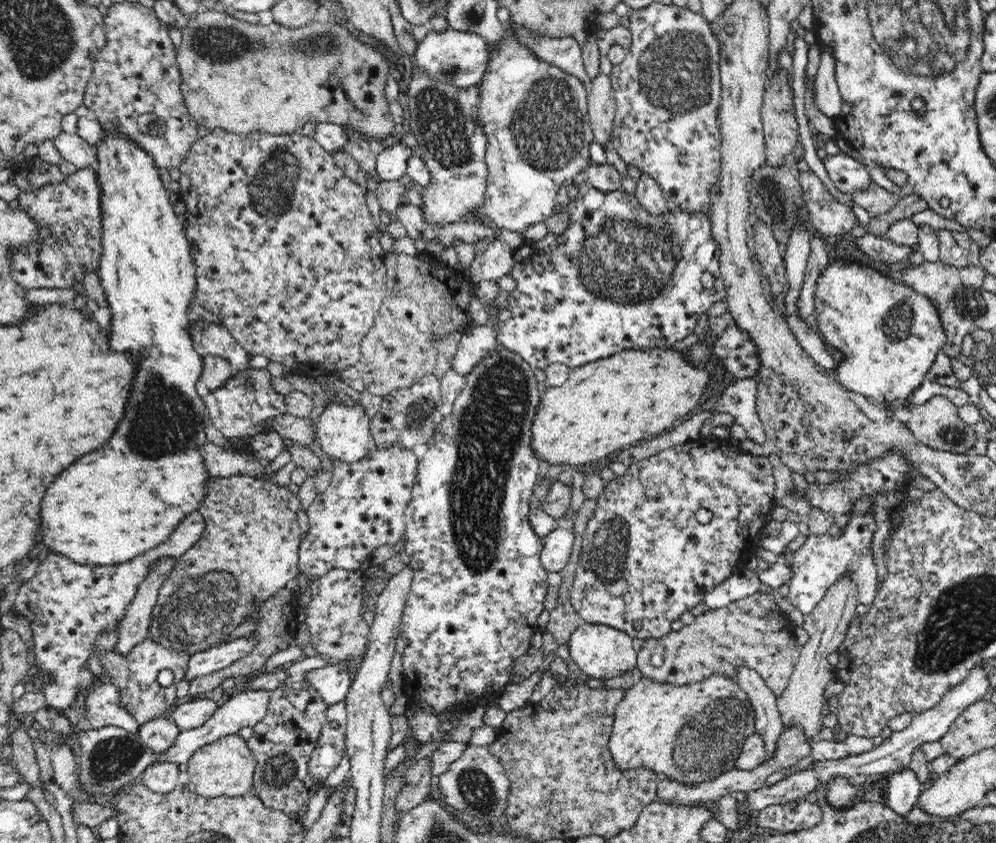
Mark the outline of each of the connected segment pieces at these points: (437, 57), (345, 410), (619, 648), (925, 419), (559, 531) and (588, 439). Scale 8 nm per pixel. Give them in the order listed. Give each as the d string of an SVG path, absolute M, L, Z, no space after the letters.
M450 26L442 32L430 30L415 52L415 66L425 70L429 76L439 82L460 88L468 88L482 82L489 65L490 45L477 32L454 30Z
M356 401L355 407L332 403L322 411L316 421L318 444L333 462L357 463L371 451L373 447L370 432L371 421L362 406L356 404Z
M586 623L574 632L568 646L570 656L578 668L596 680L616 678L637 668L637 652L634 650L633 639L626 632L610 626Z
M934 395L926 403L910 405L912 417L906 423L907 427L914 433L914 436L925 444L936 450L954 452L956 454L969 454L976 442L974 435L974 426L966 425L958 417L958 407L954 405L944 395Z
M557 525L548 536L542 538L543 549L540 551L542 567L548 573L560 573L570 557L574 548L574 531L570 525Z
M672 348L628 349L575 367L562 386L547 386L540 394L540 404L532 420L530 447L534 455L545 460L550 467L560 465L572 469L585 465L588 470L593 470L606 463L612 452L656 437L679 422L698 406L710 378L710 372L694 367L684 359L684 352Z

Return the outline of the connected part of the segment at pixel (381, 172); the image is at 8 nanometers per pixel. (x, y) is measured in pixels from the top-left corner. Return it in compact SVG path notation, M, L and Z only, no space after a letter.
M403 143L393 145L387 150L378 150L375 171L379 180L400 180L406 173L410 156L413 156L412 150Z

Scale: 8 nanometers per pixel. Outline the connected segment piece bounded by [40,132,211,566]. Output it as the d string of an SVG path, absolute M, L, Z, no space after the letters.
M105 133L105 140L100 143L96 149L98 152L98 168L97 177L102 187L101 207L102 207L102 254L99 262L98 273L108 306L111 310L110 320L110 348L114 352L122 350L122 352L130 352L136 358L136 376L134 376L134 384L130 390L130 398L126 402L126 410L124 410L124 418L120 422L120 426L116 428L114 436L108 440L106 446L102 446L100 450L88 454L86 458L78 458L74 464L70 464L54 482L52 486L46 490L46 496L42 500L42 536L44 536L44 544L50 548L50 552L57 552L70 560L82 565L118 565L129 562L131 558L136 558L139 554L144 554L156 545L168 540L174 529L189 515L191 512L198 511L201 502L207 493L207 482L211 477L206 468L203 456L200 454L200 447L208 444L208 437L204 431L204 417L209 418L209 413L205 405L205 401L198 393L196 384L202 378L204 372L203 355L198 353L192 341L190 332L192 321L188 317L188 310L194 304L195 292L197 289L197 280L195 275L195 262L192 256L192 249L188 239L186 239L185 226L182 218L174 212L172 204L168 201L169 191L166 190L158 167L154 160L144 150L141 150L136 143L118 135L118 133Z

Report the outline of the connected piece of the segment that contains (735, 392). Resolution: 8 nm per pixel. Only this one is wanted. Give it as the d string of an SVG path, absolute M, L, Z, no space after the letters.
M736 378L727 386L716 400L717 412L726 412L734 422L743 426L748 439L756 444L764 444L766 431L757 413L757 381L756 378Z

